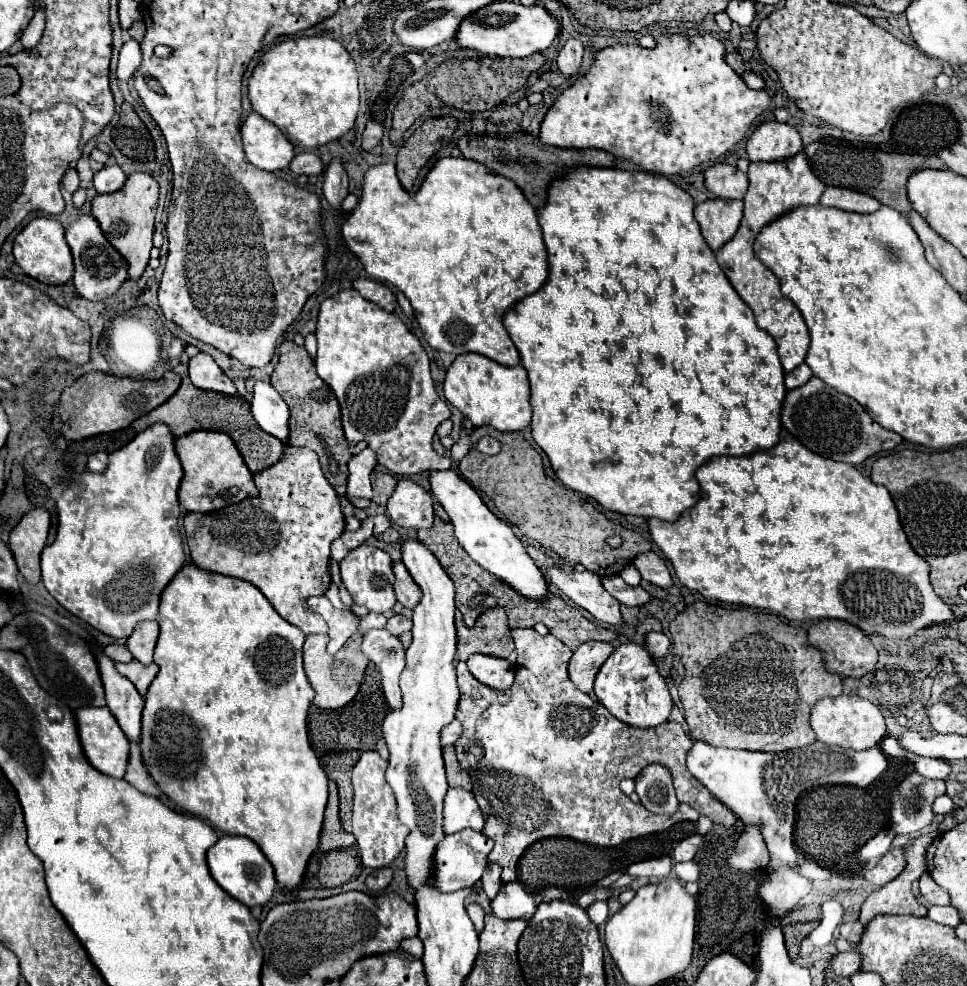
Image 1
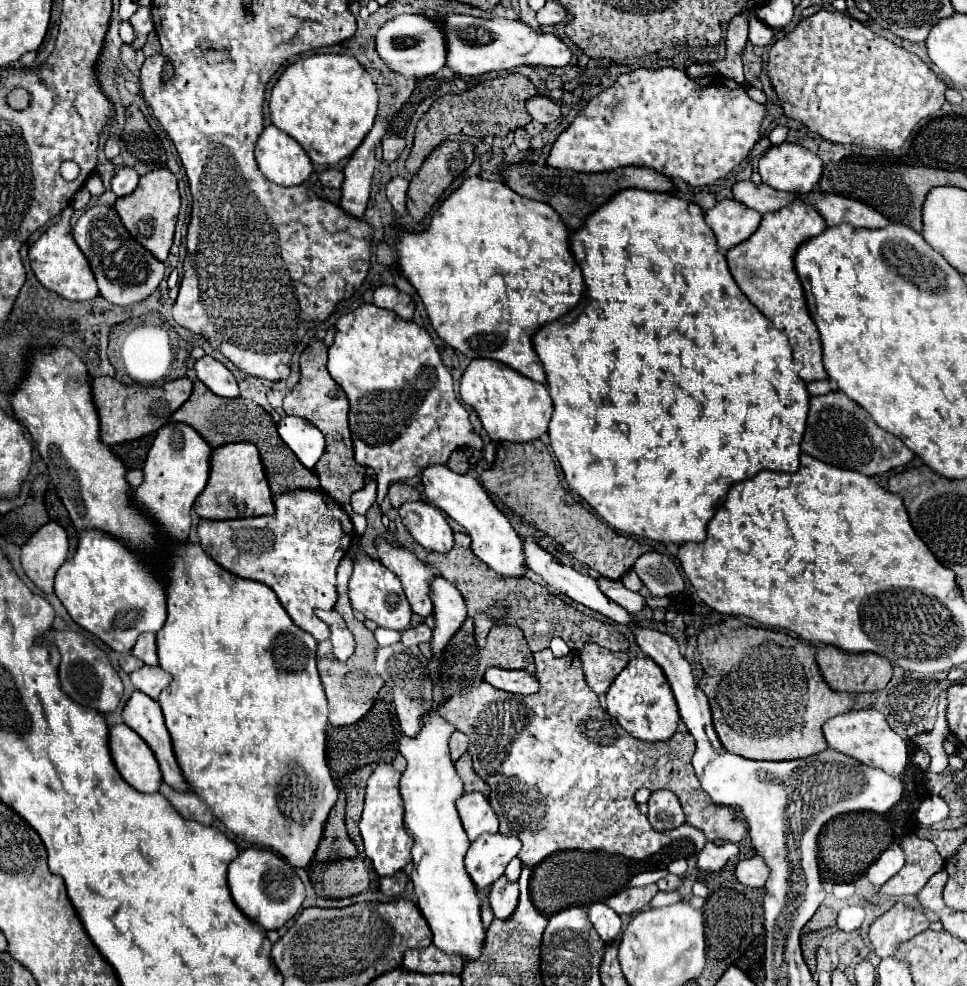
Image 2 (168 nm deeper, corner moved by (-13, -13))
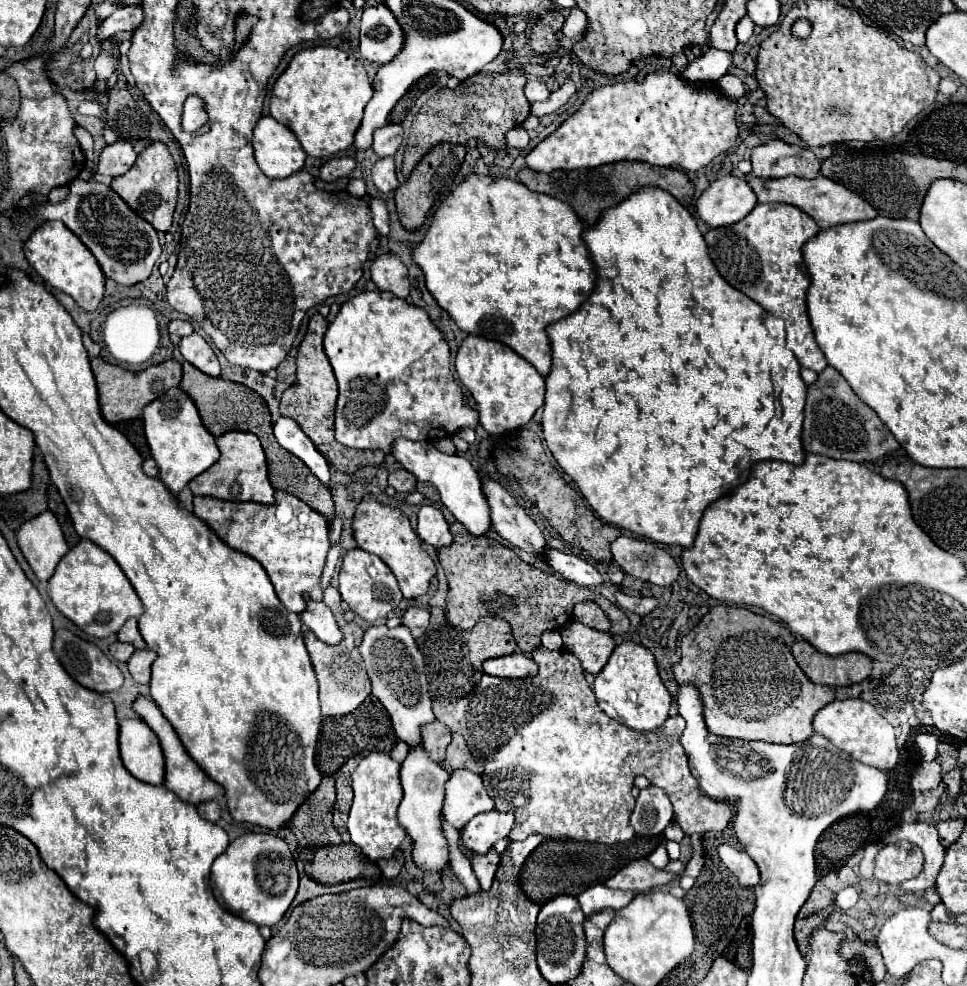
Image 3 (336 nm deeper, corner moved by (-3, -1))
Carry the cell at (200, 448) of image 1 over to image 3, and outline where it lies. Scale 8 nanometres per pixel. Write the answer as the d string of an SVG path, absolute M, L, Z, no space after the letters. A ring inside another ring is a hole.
M228 431L216 439L220 459L202 475L190 481L190 489L196 497L218 497L224 501L256 501L274 505L274 487L268 481L266 453L260 439L248 431Z

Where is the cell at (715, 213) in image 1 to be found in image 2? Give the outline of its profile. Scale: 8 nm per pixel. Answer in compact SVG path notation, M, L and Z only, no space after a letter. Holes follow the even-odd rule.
M724 199L706 211L706 223L712 227L722 251L728 251L746 241L758 229L760 221L760 213L740 205L734 199Z

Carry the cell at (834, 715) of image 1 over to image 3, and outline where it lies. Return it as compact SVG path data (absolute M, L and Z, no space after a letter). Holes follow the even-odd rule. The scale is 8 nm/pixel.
M842 699L828 703L822 711L814 715L814 731L826 739L830 739L840 751L852 755L854 759L878 767L882 771L892 769L898 763L898 747L894 727L874 709L874 705L862 699Z

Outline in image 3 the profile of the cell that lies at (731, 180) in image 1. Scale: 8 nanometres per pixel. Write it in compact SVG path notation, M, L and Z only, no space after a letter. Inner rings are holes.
M818 175L816 179L802 179L802 177L782 177L782 179L770 179L770 181L762 181L758 177L748 177L750 187L754 189L758 203L788 203L794 205L798 209L802 209L804 213L808 213L820 229L830 229L834 225L840 223L854 223L854 221L866 221L866 219L874 219L878 213L874 211L874 207L870 203L866 203L862 197L858 197L854 191L846 189L844 185Z

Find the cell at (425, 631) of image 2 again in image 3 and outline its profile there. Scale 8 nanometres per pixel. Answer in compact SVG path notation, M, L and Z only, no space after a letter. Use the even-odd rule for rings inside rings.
M410 607L404 613L402 625L406 625L410 629L412 637L420 637L428 627L428 619L430 619L430 611L426 607Z

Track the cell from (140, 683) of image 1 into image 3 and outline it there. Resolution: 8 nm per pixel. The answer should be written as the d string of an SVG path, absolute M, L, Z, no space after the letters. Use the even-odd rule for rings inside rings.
M142 649L142 651L136 651L130 661L128 661L128 669L130 669L130 675L138 681L138 683L150 683L150 667L156 659L156 653L150 651L150 649Z

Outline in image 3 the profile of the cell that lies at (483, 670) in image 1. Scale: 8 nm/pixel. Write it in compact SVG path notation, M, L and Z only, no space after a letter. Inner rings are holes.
M512 653L506 657L484 661L484 671L496 677L522 679L522 677L534 677L538 673L538 665L534 663L532 657L526 657L524 653Z

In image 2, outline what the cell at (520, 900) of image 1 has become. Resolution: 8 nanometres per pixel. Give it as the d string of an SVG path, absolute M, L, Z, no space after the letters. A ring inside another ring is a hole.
M500 877L492 883L488 901L498 919L510 919L518 907L518 883L510 883L506 881L506 877Z

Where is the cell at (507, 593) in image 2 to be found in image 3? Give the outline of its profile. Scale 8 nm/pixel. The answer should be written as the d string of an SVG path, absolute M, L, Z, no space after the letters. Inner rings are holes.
M454 523L450 527L454 535L454 543L446 549L438 551L440 563L448 577L448 599L446 599L446 619L454 627L472 629L480 617L500 617L506 619L512 627L514 639L524 653L530 653L540 647L540 635L546 629L560 629L566 621L572 619L572 609L578 601L600 601L602 611L612 621L612 635L626 633L630 629L630 621L620 607L610 603L600 593L578 587L570 581L558 579L552 573L546 573L526 561L522 561L516 551L494 541L488 535L474 537L466 531L462 523Z

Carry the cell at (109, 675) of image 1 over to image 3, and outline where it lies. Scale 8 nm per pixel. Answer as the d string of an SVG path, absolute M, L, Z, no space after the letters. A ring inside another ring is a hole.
M138 697L136 705L134 705L134 711L146 721L146 725L150 725L150 729L154 729L154 733L160 737L160 743L162 743L162 749L164 749L164 757L166 757L166 781L164 785L176 793L182 801L188 801L188 803L204 803L204 801L212 801L220 795L224 795L224 787L218 785L216 781L212 781L200 767L196 761L192 761L192 757L186 753L182 741L178 739L176 731L172 729L172 725L166 721L166 717L160 713L160 709L156 707L154 701L150 701L148 697Z

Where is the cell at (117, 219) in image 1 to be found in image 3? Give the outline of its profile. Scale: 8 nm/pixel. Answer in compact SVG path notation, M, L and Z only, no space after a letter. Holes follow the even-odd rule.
M154 141L148 145L136 159L136 163L130 167L128 173L118 175L112 179L110 187L138 213L142 219L150 221L154 229L158 231L168 231L172 225L176 201L178 201L178 171L176 163L162 141Z

